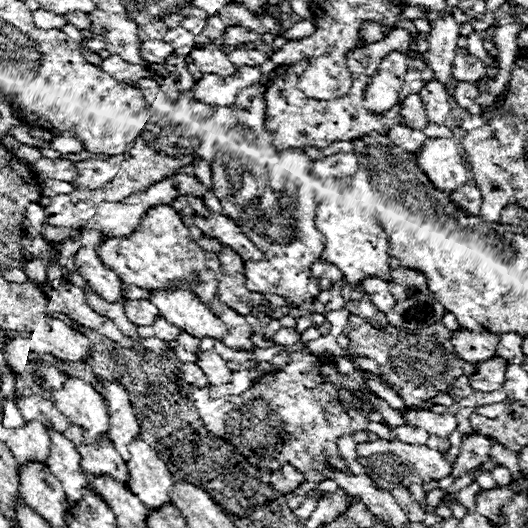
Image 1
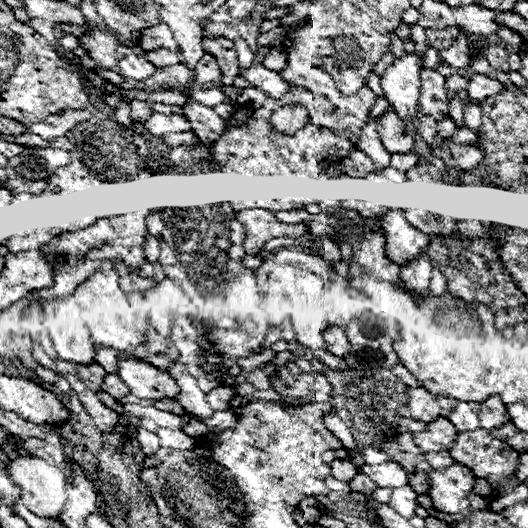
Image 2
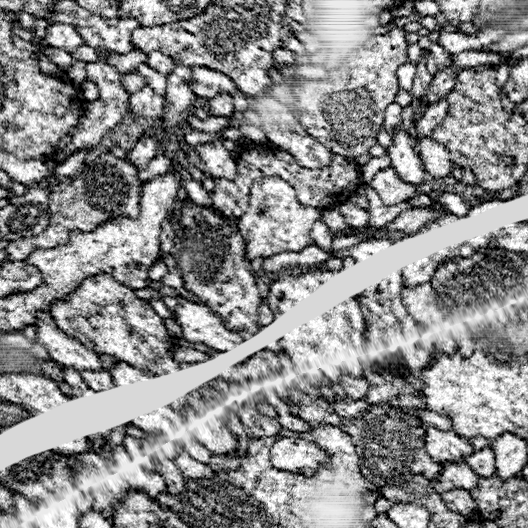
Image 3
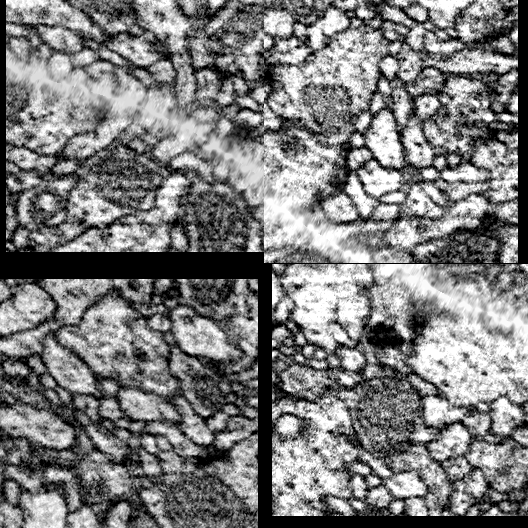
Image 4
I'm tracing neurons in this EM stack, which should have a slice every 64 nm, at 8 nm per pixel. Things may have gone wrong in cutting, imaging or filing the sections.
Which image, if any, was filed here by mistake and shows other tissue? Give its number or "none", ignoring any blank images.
none

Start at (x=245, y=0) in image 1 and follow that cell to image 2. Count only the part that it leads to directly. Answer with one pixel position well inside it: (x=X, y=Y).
(x=223, y=48)

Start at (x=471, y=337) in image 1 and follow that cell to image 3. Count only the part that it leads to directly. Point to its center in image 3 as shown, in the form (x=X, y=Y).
(x=445, y=446)

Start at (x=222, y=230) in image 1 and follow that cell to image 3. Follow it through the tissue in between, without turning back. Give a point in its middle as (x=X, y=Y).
(x=200, y=327)

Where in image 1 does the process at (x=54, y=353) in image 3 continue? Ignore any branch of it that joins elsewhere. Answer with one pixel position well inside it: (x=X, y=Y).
(x=105, y=281)

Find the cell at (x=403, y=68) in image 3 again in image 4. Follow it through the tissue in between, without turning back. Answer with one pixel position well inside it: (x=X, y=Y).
(x=389, y=67)

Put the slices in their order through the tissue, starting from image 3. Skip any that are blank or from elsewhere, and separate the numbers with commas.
3, 4, 2, 1

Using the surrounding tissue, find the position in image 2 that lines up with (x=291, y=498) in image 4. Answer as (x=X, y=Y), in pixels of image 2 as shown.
(x=277, y=507)

